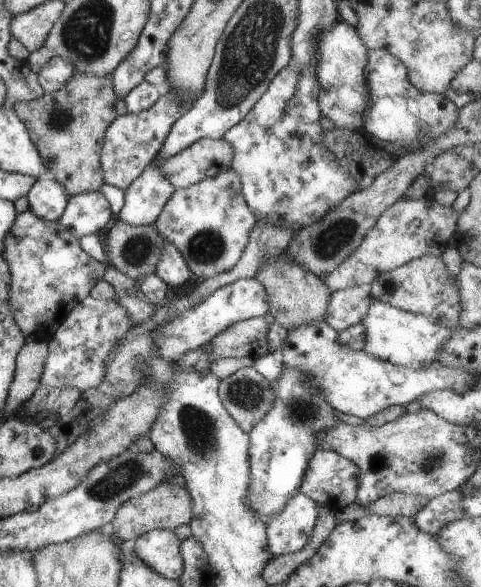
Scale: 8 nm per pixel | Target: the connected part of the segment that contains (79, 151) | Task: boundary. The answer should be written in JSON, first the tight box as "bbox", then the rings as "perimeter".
{"bbox":[16,72,117,199],"perimeter":[[[75,72],[57,91],[44,94],[35,101],[17,103],[16,116],[23,119],[25,129],[43,162],[44,173],[39,174],[39,180],[53,180],[65,190],[68,199],[75,194],[94,192],[103,184],[100,164],[100,149],[104,140],[106,127],[117,117],[115,115],[116,95],[112,88],[111,74],[99,77],[93,74]]]}

